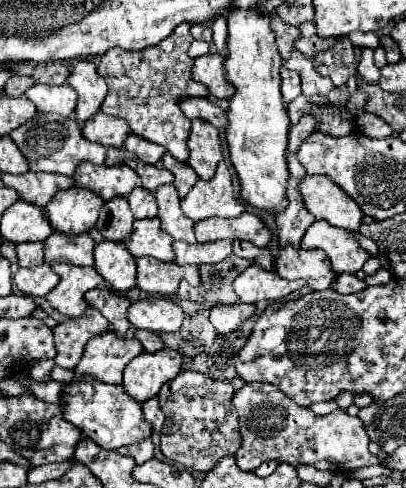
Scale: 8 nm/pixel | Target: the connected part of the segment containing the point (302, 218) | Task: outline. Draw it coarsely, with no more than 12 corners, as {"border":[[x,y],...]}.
{"border":[[288,157],[288,207],[276,213],[278,247],[300,249],[314,223],[298,183],[304,167]]}

